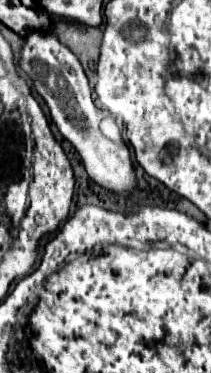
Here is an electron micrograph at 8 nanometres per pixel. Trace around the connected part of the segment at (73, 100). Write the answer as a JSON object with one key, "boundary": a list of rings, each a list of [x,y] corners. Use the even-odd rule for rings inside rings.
{"boundary":[[[30,32],[22,42],[18,68],[50,108],[50,116],[62,136],[72,142],[82,156],[90,178],[112,192],[128,194],[136,186],[136,176],[128,146],[124,144],[122,129],[110,112],[94,106],[88,78],[70,48],[64,46],[52,32]]]}

